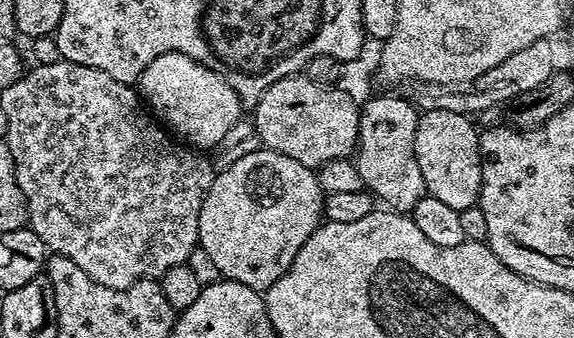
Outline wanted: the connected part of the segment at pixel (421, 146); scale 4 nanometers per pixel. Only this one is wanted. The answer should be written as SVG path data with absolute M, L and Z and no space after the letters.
M428 107L420 115L415 135L417 166L421 166L427 195L453 206L458 212L476 207L481 190L483 159L479 153L479 132L470 122L464 113Z

